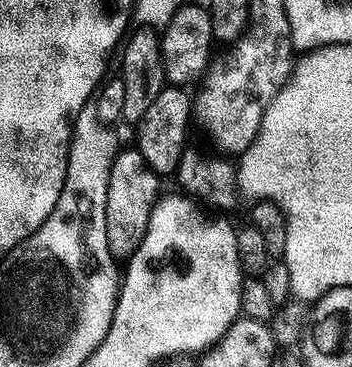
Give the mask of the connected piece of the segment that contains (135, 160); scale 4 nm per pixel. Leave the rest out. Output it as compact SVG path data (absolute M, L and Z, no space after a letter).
M124 148L115 157L113 167L109 171L109 195L105 203L105 239L116 262L126 262L141 247L141 239L145 239L145 231L149 227L151 206L159 200L160 174L154 173L145 163L138 148Z

